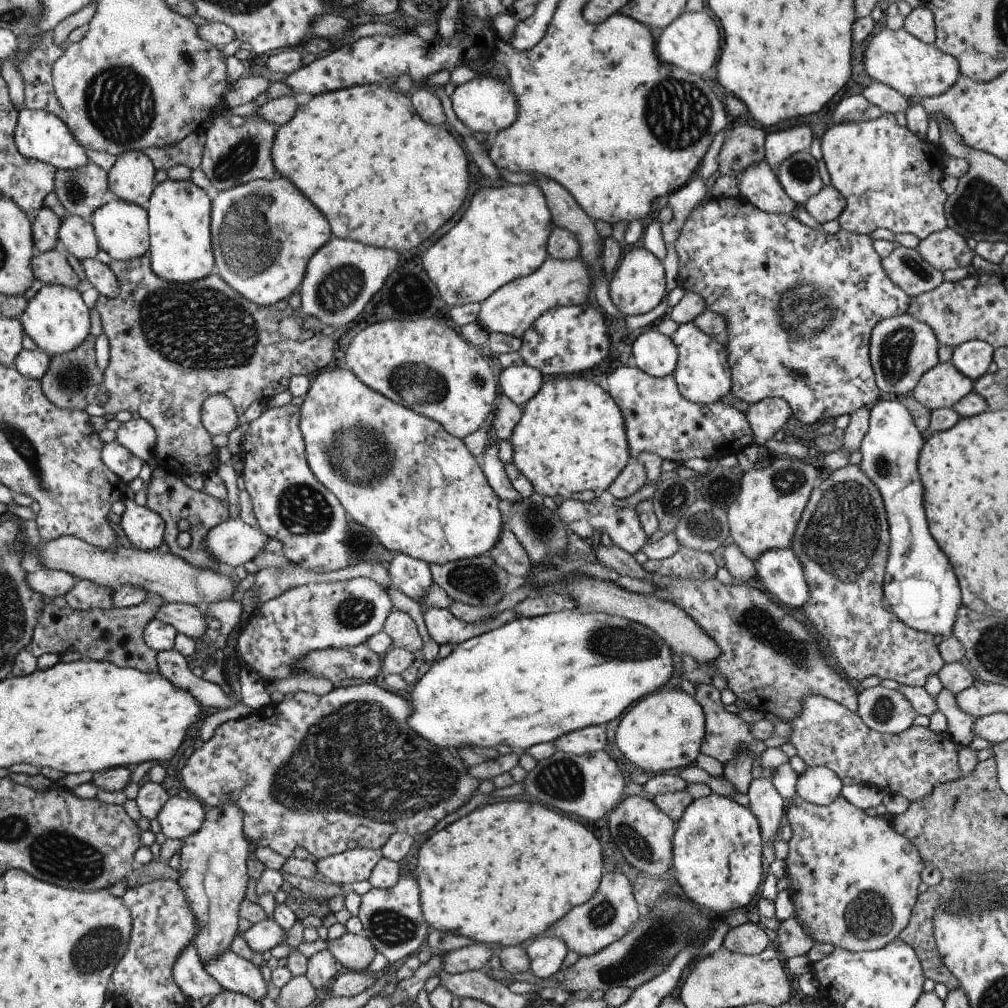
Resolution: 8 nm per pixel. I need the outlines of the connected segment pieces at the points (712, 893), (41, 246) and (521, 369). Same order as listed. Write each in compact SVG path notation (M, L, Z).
M710 793L694 799L674 831L671 874L678 891L712 912L746 907L762 884L762 835L755 814L730 797Z
M43 206L36 213L33 222L34 246L36 253L45 253L59 247L60 220L51 208Z
M524 363L505 368L500 374L498 382L502 386L504 395L508 395L510 400L521 406L532 398L542 386L542 373Z

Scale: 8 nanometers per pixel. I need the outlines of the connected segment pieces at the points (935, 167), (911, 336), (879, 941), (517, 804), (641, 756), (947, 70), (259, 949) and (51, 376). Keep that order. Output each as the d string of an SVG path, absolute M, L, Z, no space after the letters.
M883 113L878 118L862 121L862 122L847 122L831 124L828 130L824 133L821 139L821 151L822 160L826 164L828 169L828 174L830 175L831 185L838 190L840 194L845 198L846 206L842 211L842 214L837 218L838 224L840 224L842 229L846 229L848 232L854 234L869 234L876 230L876 228L888 228L895 234L910 233L914 236L918 236L920 240L928 238L930 234L946 229L947 220L944 216L944 203L947 199L947 194L940 187L940 183L944 178L944 152L941 152L933 143L928 140L920 140L917 136L912 134L912 132L905 126L900 126L897 118L890 113Z
M907 312L903 315L882 319L871 332L869 357L876 384L884 394L896 394L899 398L910 394L920 377L939 363L939 342L934 331Z
M844 796L836 797L830 804L817 805L809 803L804 799L787 803L784 818L791 826L791 839L788 841L788 855L785 858L787 866L787 878L790 880L787 890L793 898L794 906L796 907L792 917L796 918L798 922L803 922L802 927L805 933L814 940L814 943L828 943L835 947L846 949L847 951L873 951L881 949L894 939L898 938L899 934L908 926L913 906L916 904L918 893L918 886L920 886L920 872L924 870L924 860L920 856L917 846L907 837L898 834L890 823L880 815L870 816L865 810L854 806L848 802Z
M506 800L495 804L480 805L471 813L447 825L442 830L428 837L418 850L415 876L419 882L419 895L424 920L432 929L441 930L442 933L456 933L467 936L476 943L488 946L504 947L518 946L528 939L534 940L546 931L575 906L587 903L591 896L596 894L603 872L603 852L601 842L588 830L584 824L572 820L570 816L558 814L542 804L526 802L526 800Z
M659 690L622 716L615 745L630 762L650 776L690 766L701 752L705 732L705 714L694 697L682 690Z
M886 26L881 28L865 49L863 60L866 72L873 81L889 86L911 100L940 96L961 77L958 61L953 56L943 53L934 44L918 40L904 27L897 31Z
M273 918L252 924L250 929L242 934L256 954L266 956L286 938L286 931Z
M90 334L80 346L69 353L50 356L49 369L39 381L46 396L54 406L62 409L78 409L84 411L92 400L99 396L100 386L104 385L105 373L96 365L94 343L96 337Z

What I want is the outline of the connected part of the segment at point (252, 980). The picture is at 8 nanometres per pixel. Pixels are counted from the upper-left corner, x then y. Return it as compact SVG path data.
M231 948L204 964L205 969L226 990L245 994L258 1002L267 996L268 982L262 977L260 968L249 959L237 955Z

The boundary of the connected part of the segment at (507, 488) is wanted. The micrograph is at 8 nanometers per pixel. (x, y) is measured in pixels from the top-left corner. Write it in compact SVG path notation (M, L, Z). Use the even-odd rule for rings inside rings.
M497 442L492 447L486 449L482 470L488 484L500 500L506 500L506 502L510 502L511 504L522 500L521 494L508 480L504 463L500 460L498 454Z

